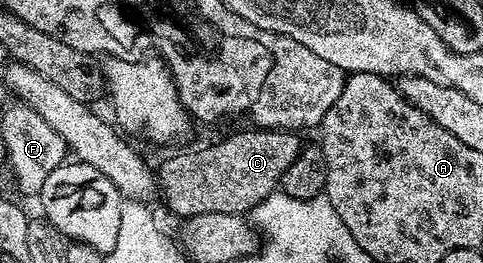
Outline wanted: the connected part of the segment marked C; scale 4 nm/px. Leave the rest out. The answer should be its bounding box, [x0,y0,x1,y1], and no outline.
[159,127,303,218]

